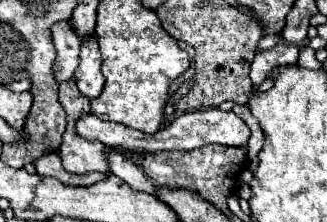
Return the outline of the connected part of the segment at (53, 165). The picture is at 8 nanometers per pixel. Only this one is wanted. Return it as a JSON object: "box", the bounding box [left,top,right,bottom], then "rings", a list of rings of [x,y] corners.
{"box":[35,153,107,185],"rings":[[[49,153],[43,159],[37,159],[35,161],[35,167],[37,167],[37,173],[39,175],[43,175],[43,177],[55,177],[55,179],[59,179],[65,185],[93,185],[97,181],[107,179],[107,175],[101,175],[101,173],[73,175],[73,173],[65,171],[59,153]]]}

